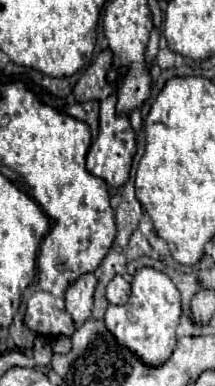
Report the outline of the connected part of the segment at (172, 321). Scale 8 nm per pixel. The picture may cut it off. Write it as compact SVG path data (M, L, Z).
M138 268L132 278L132 294L124 306L108 306L104 322L120 344L130 348L142 362L158 366L166 362L176 346L176 328L180 322L180 292L168 274L154 268Z

